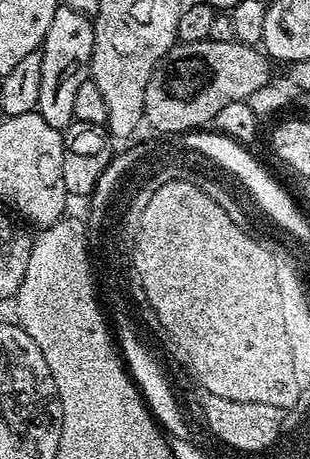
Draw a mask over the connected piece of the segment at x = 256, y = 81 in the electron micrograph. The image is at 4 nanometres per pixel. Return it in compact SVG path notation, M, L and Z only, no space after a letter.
M238 40L230 43L214 43L199 41L186 43L181 41L173 45L172 50L156 65L150 75L150 83L146 83L146 99L144 100L144 121L152 124L160 133L169 135L185 134L191 130L203 130L216 120L218 111L235 101L247 101L258 87L266 87L273 80L273 62L259 48L243 45Z

